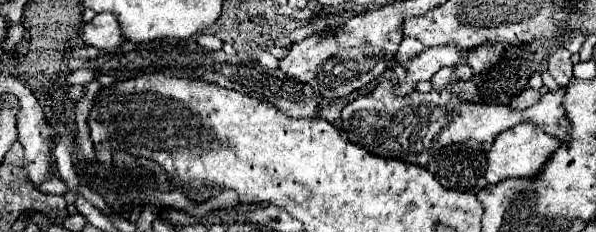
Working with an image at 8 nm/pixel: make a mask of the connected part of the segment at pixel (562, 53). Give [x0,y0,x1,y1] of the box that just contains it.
[548,48,572,86]

